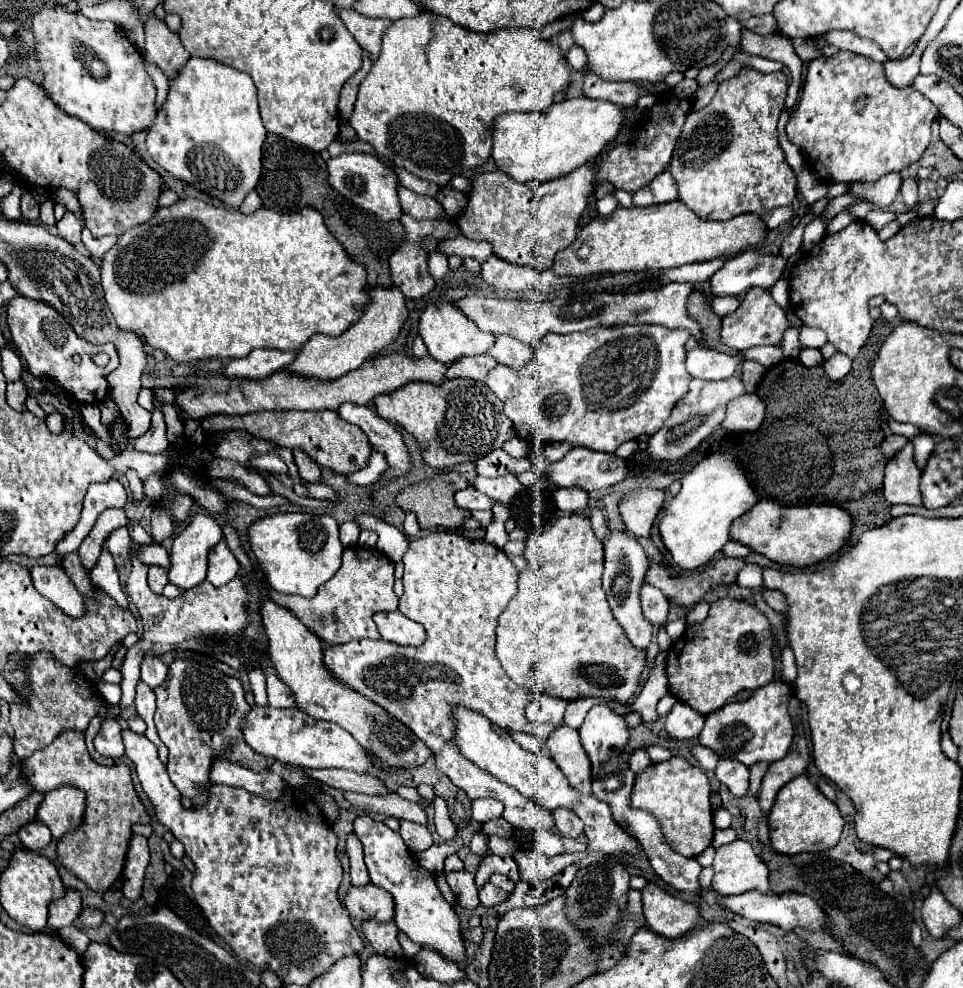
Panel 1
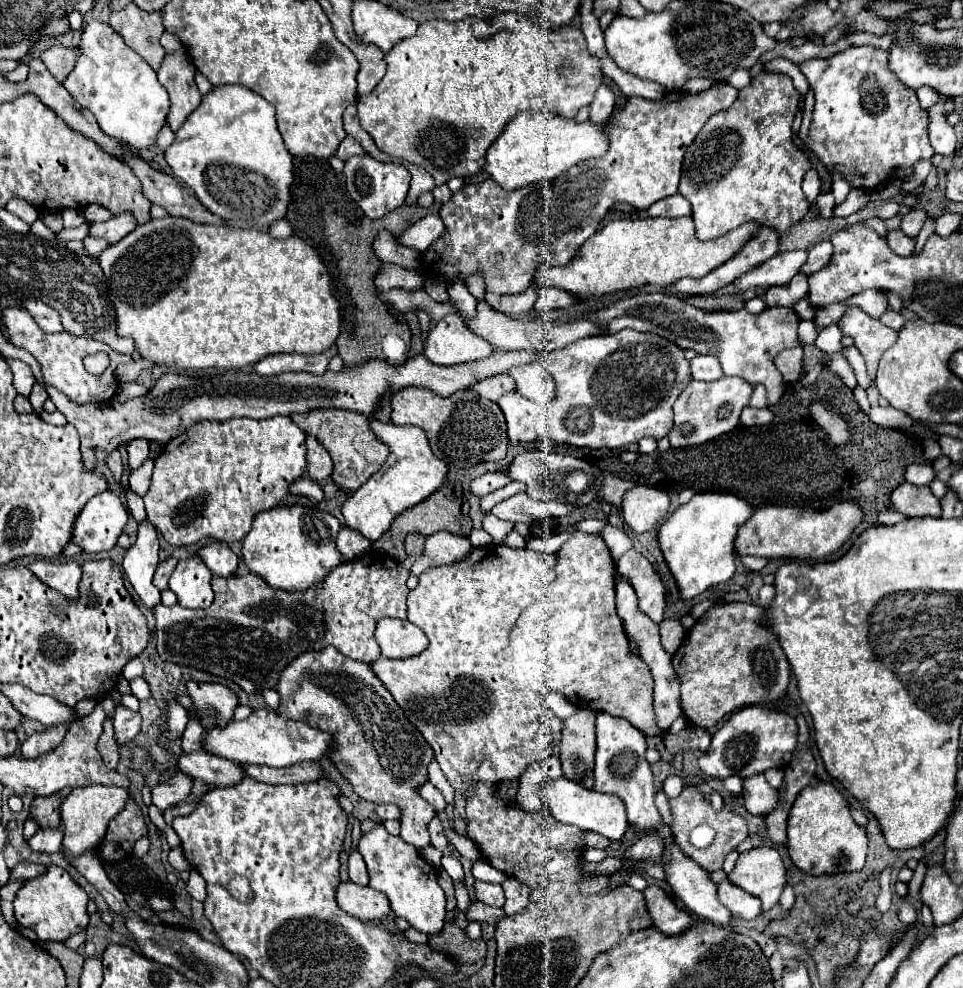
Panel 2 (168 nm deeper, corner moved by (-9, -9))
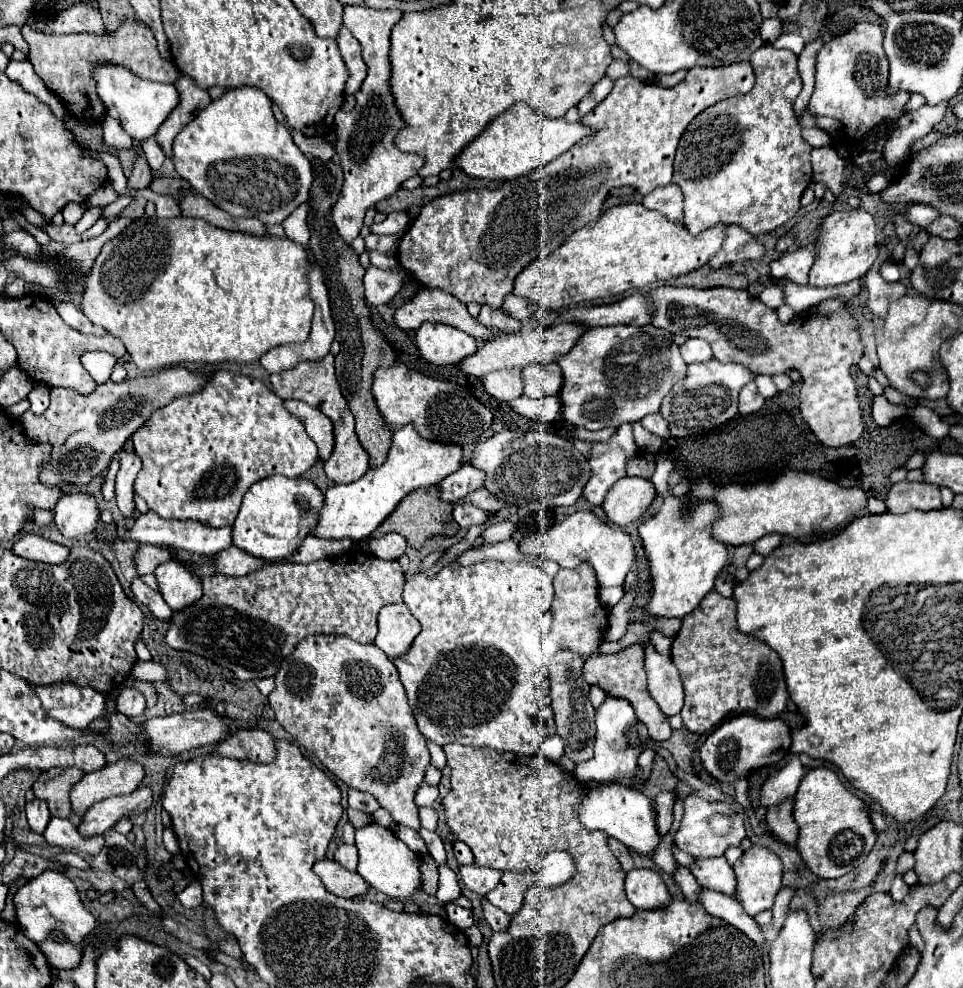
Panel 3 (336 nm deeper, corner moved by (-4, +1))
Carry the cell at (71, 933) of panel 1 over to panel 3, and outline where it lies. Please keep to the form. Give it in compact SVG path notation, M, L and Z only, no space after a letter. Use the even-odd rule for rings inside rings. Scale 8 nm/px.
M41 942L41 952L47 956L53 968L75 970L83 960L83 946L81 944L55 944L55 942Z

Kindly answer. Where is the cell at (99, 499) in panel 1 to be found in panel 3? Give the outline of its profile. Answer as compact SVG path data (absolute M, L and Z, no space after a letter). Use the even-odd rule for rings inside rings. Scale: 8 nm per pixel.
M73 492L61 496L55 508L57 530L65 538L81 538L95 534L99 522L97 498L91 492Z

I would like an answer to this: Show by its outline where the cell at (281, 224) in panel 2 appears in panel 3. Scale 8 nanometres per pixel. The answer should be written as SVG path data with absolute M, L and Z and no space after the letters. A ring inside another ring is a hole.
M301 204L297 210L293 210L283 222L281 226L285 228L285 234L291 238L291 240L297 240L299 244L307 246L309 242L309 230L307 230L307 206Z

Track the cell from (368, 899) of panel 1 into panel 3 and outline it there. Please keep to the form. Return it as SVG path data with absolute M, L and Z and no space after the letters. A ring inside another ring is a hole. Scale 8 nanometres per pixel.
M319 860L313 866L313 872L321 878L321 882L331 894L347 898L347 900L363 896L369 890L369 884L357 872L345 870L335 860Z

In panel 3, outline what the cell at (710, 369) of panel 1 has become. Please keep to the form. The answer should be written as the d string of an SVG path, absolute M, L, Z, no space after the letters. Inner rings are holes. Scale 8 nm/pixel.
M689 338L683 346L681 346L681 356L687 364L697 364L697 362L709 362L713 358L711 354L711 346L705 340L693 340Z

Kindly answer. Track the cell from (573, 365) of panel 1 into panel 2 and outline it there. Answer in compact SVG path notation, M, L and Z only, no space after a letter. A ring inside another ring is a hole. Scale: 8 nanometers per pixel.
M620 330L612 336L590 336L560 350L548 352L540 362L556 380L556 400L546 410L544 438L580 448L620 448L644 436L664 438L672 428L672 404L692 380L684 350L662 336L636 330Z

